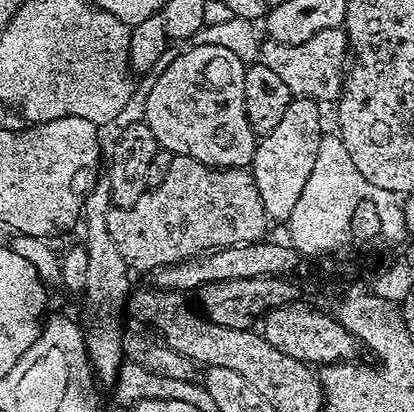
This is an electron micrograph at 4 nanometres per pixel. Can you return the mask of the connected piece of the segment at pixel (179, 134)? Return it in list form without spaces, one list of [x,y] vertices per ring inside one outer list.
[[[214,44],[189,45],[185,49],[155,75],[144,102],[142,118],[154,132],[157,147],[165,146],[169,155],[190,156],[207,166],[251,167],[258,135],[252,130],[244,107],[246,63],[229,49]]]

